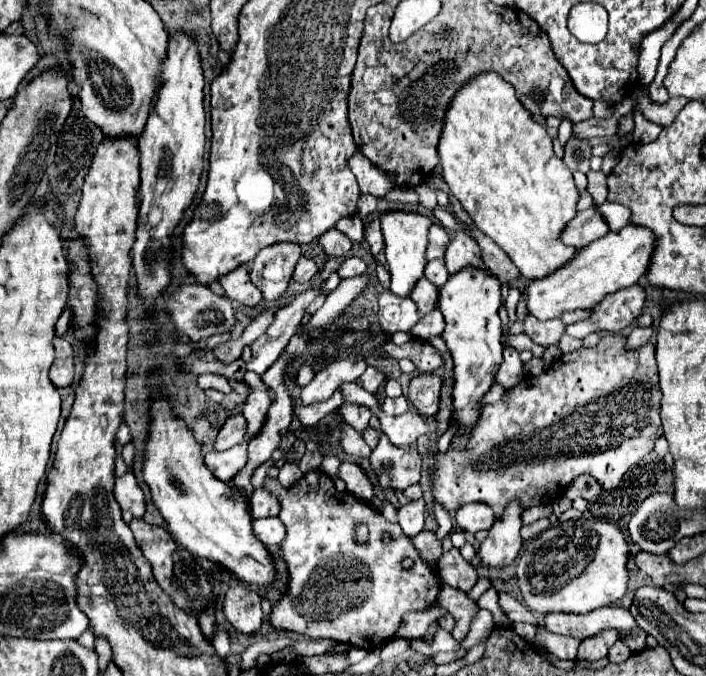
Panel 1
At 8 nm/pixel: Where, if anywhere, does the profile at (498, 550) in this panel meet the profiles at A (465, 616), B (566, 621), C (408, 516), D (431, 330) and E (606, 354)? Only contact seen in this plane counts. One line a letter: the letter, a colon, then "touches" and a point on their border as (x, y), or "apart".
A: apart
B: apart
C: apart
D: apart
E: touches (507, 505)

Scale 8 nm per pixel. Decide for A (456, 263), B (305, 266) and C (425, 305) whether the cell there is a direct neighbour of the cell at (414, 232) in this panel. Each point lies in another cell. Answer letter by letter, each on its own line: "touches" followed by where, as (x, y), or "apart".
A: apart
B: apart
C: touches (414, 285)

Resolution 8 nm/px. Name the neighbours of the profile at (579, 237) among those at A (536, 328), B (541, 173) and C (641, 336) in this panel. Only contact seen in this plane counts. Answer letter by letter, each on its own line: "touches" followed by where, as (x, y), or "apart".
A: apart
B: touches (562, 240)
C: apart

